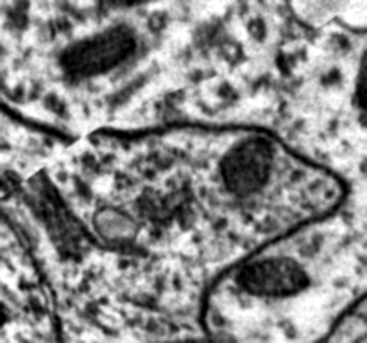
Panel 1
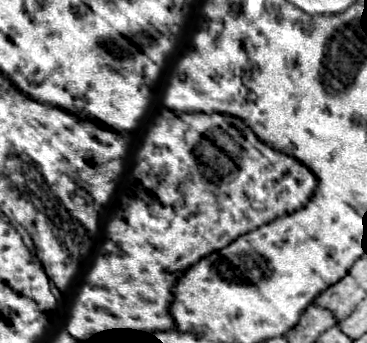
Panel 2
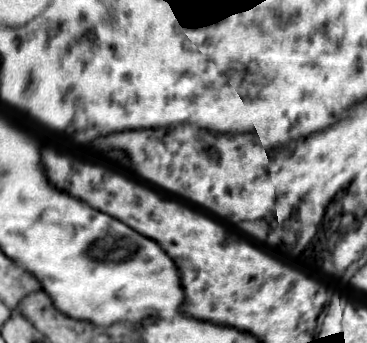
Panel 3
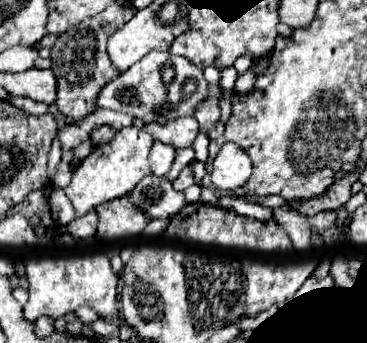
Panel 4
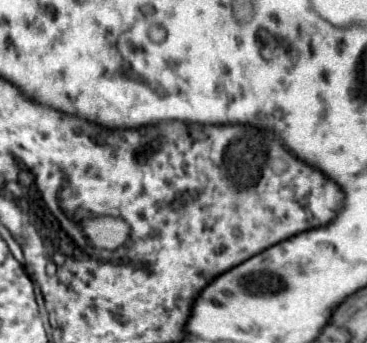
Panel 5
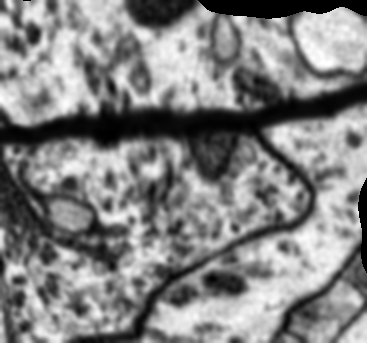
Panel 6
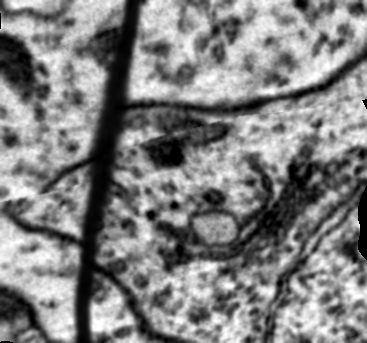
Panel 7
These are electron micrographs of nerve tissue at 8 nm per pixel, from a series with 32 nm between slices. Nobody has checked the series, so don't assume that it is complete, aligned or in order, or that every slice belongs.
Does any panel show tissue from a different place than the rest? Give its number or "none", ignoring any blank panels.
4

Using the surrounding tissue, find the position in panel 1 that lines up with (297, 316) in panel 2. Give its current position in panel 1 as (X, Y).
(331, 326)

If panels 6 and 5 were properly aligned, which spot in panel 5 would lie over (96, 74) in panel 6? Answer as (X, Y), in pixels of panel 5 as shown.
(115, 38)

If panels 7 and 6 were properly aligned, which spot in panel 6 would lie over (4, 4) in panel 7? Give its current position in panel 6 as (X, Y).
(363, 63)

